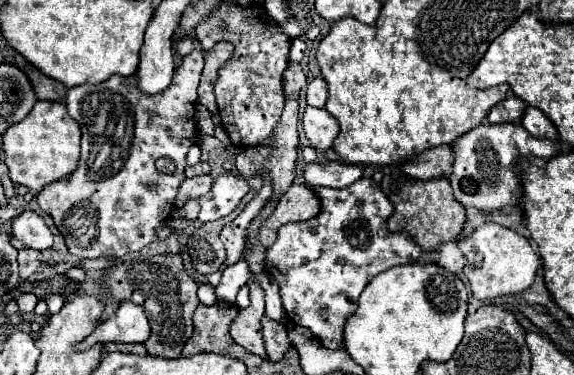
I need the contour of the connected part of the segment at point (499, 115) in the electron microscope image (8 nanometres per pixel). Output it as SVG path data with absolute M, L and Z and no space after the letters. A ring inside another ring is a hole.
M509 95L503 103L499 103L497 107L493 107L487 115L489 123L493 125L499 125L499 123L519 123L521 117L523 117L523 111L525 111L525 101L521 101L519 97L515 95Z

